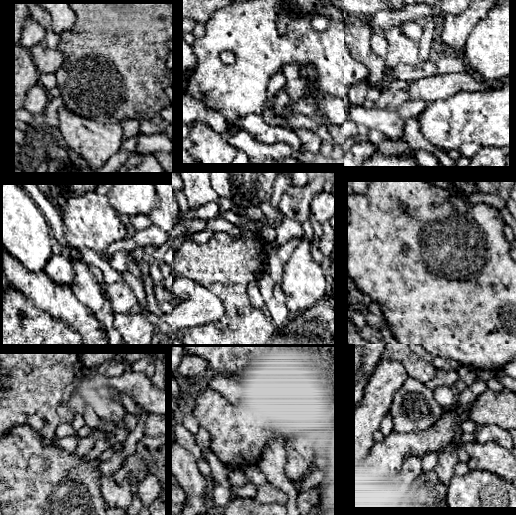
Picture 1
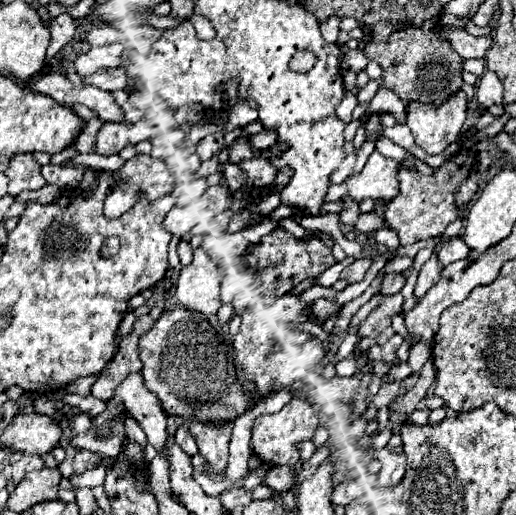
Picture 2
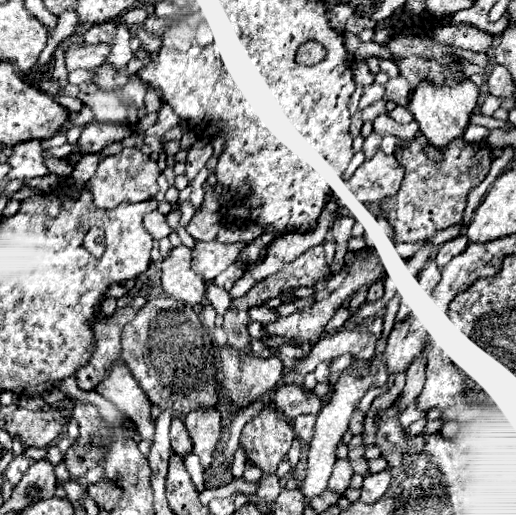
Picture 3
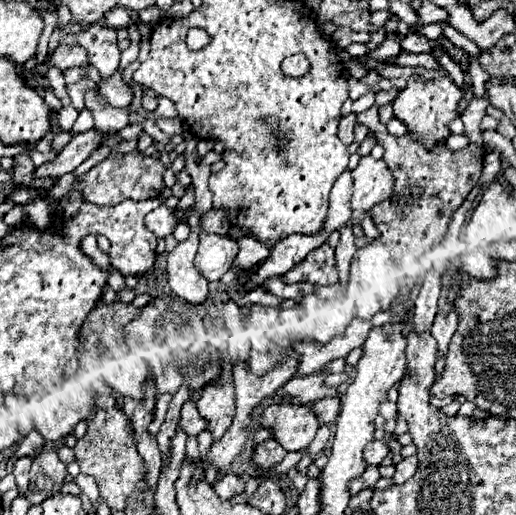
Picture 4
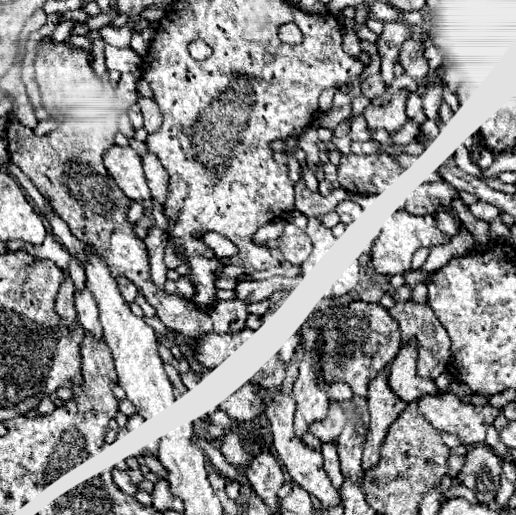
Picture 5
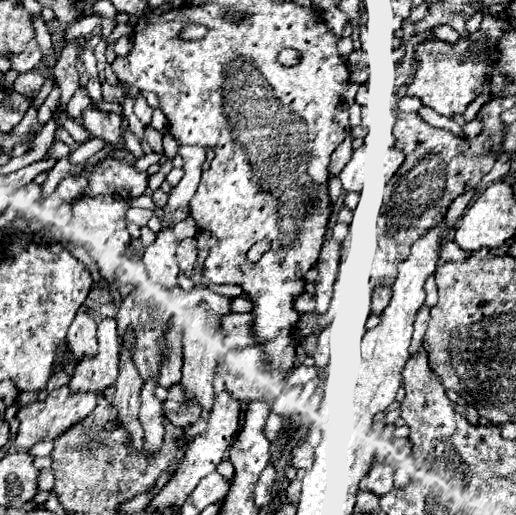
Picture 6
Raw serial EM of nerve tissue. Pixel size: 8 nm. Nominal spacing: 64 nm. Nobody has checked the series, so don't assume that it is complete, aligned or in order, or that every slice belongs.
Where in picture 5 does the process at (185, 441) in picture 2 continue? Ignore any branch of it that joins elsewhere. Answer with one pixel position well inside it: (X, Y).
(328, 430)

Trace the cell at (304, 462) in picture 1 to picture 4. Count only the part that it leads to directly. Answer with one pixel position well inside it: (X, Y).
(217, 404)

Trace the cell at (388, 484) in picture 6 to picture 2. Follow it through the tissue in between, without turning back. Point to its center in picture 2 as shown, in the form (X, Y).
(348, 492)

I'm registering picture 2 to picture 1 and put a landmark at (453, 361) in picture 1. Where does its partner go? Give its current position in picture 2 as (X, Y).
(73, 381)

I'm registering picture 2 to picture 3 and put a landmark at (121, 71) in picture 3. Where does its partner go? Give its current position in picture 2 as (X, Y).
(123, 77)

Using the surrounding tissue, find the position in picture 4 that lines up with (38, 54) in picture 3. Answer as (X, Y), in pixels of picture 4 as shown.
(33, 52)

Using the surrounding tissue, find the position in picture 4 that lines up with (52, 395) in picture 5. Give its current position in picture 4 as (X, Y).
(464, 398)

